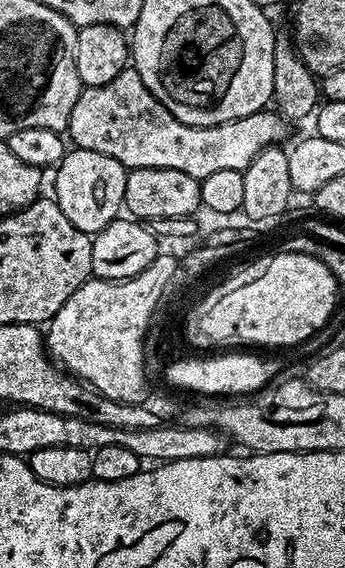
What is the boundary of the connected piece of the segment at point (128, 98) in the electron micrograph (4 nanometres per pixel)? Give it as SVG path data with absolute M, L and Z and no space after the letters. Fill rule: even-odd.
M135 67L123 69L110 83L81 88L78 103L70 111L67 136L77 149L98 151L118 159L124 168L169 169L186 171L195 181L202 182L214 171L243 171L264 149L281 144L285 118L279 112L261 111L234 119L230 123L194 127L183 125L159 99L144 86Z

